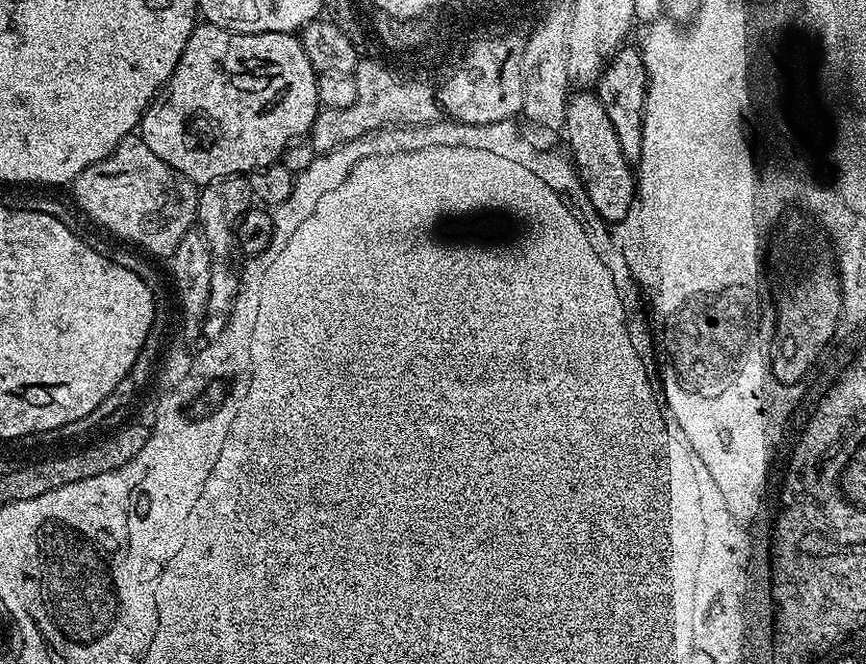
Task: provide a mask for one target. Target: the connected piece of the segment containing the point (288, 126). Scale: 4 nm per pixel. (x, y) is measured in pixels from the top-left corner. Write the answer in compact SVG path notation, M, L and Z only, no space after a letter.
M207 22L197 23L193 28L190 38L186 42L186 50L182 50L182 58L178 58L178 66L174 66L174 74L164 83L164 87L156 93L156 96L148 104L144 111L144 117L138 125L138 135L141 140L166 162L178 174L182 174L193 184L203 186L214 183L216 179L225 179L228 176L243 176L250 172L263 170L277 163L289 145L307 137L312 131L312 124L316 121L316 113L322 105L318 98L318 86L316 85L317 71L312 68L310 58L300 44L299 35L290 32L263 32L262 34L246 34L245 32L231 32L228 28L219 28L216 24Z

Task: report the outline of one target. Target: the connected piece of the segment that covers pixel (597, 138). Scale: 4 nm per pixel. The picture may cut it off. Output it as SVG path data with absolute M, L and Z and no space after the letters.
M594 94L589 96L571 95L564 111L564 131L568 136L570 156L580 175L581 185L587 190L591 204L603 219L615 224L626 216L636 188L628 188L628 178L634 175L631 161L622 154L614 126L606 114L605 107Z

